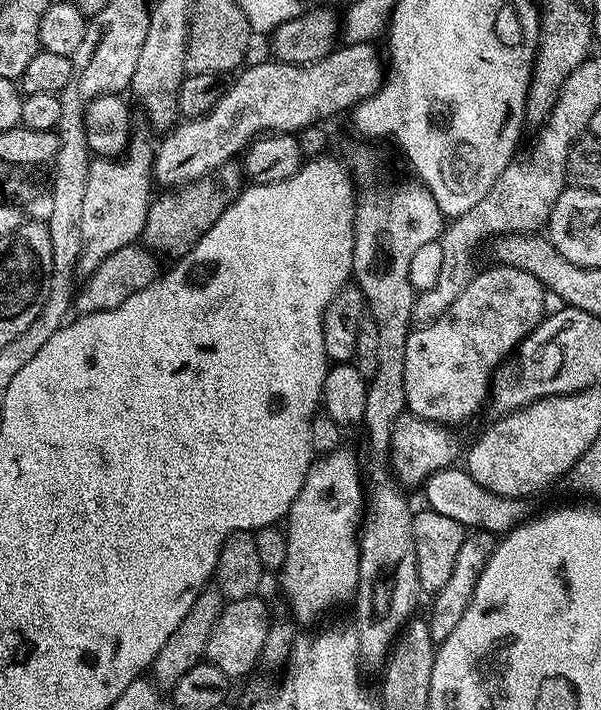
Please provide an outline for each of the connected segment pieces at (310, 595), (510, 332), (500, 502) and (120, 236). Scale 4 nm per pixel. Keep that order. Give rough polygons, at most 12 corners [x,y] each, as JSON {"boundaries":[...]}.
{"boundaries":[[[317,459],[286,517],[295,619],[360,581],[356,460]],[[495,266],[406,338],[404,402],[454,426],[544,319]],[[463,467],[422,485],[431,511],[465,529],[503,534],[525,519],[523,499],[478,486]],[[137,127],[96,156],[82,201],[79,263],[93,272],[143,237],[157,145]]]}

